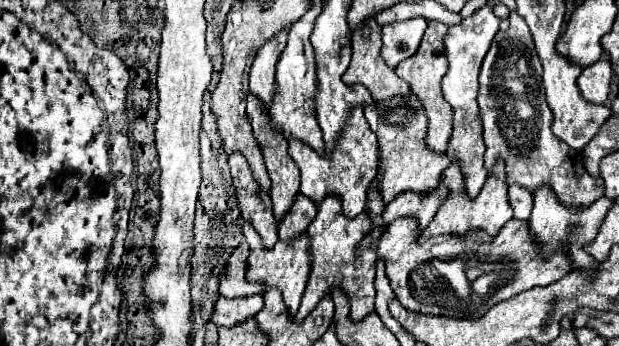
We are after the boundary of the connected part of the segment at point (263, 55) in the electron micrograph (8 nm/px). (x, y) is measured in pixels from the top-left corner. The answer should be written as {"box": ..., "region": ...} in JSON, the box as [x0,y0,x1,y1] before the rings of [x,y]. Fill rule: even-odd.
{"box":[250,29,288,105],"region":[[[282,29],[270,41],[266,41],[258,49],[258,53],[254,57],[254,63],[252,63],[252,71],[250,71],[250,91],[260,101],[264,101],[266,105],[272,103],[276,63],[278,63],[278,57],[280,57],[282,49],[286,47],[286,35],[288,35],[288,29]]]}

